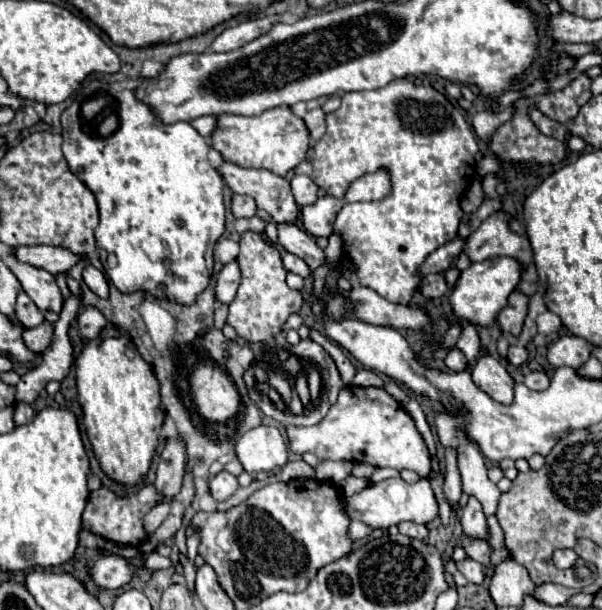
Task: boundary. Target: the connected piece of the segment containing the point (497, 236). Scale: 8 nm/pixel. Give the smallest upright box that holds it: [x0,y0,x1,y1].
[463,212,533,268]

